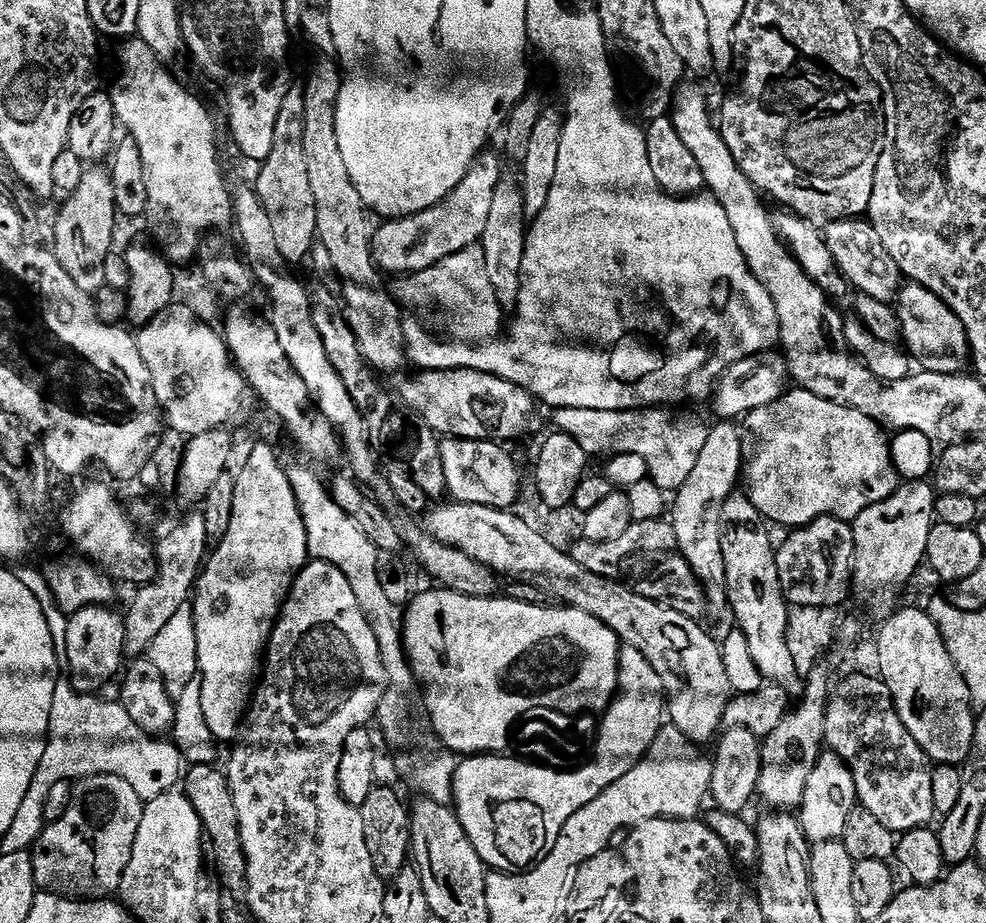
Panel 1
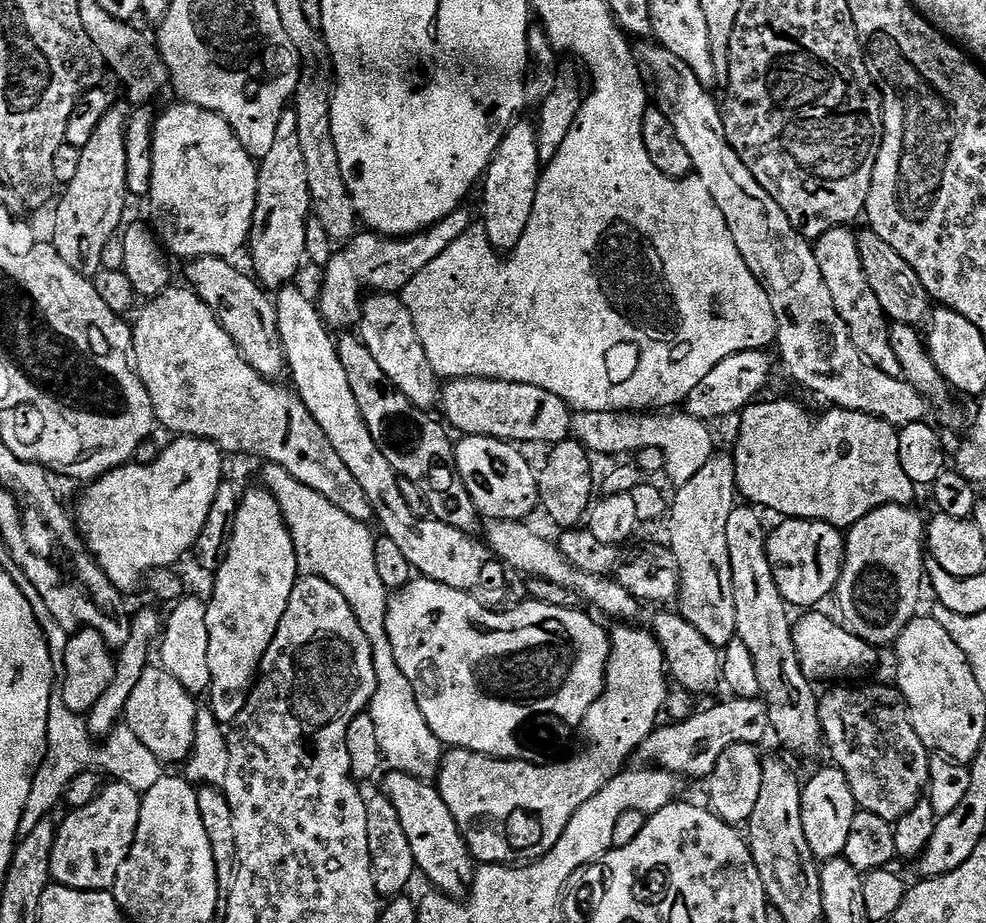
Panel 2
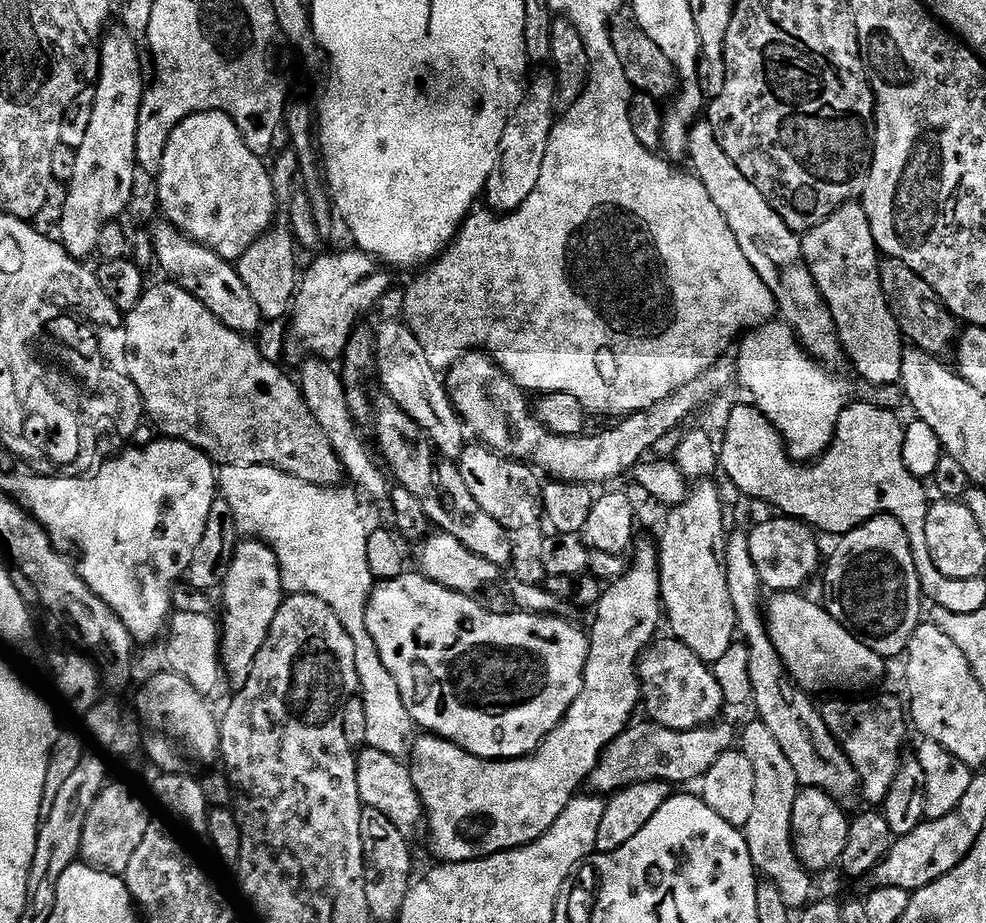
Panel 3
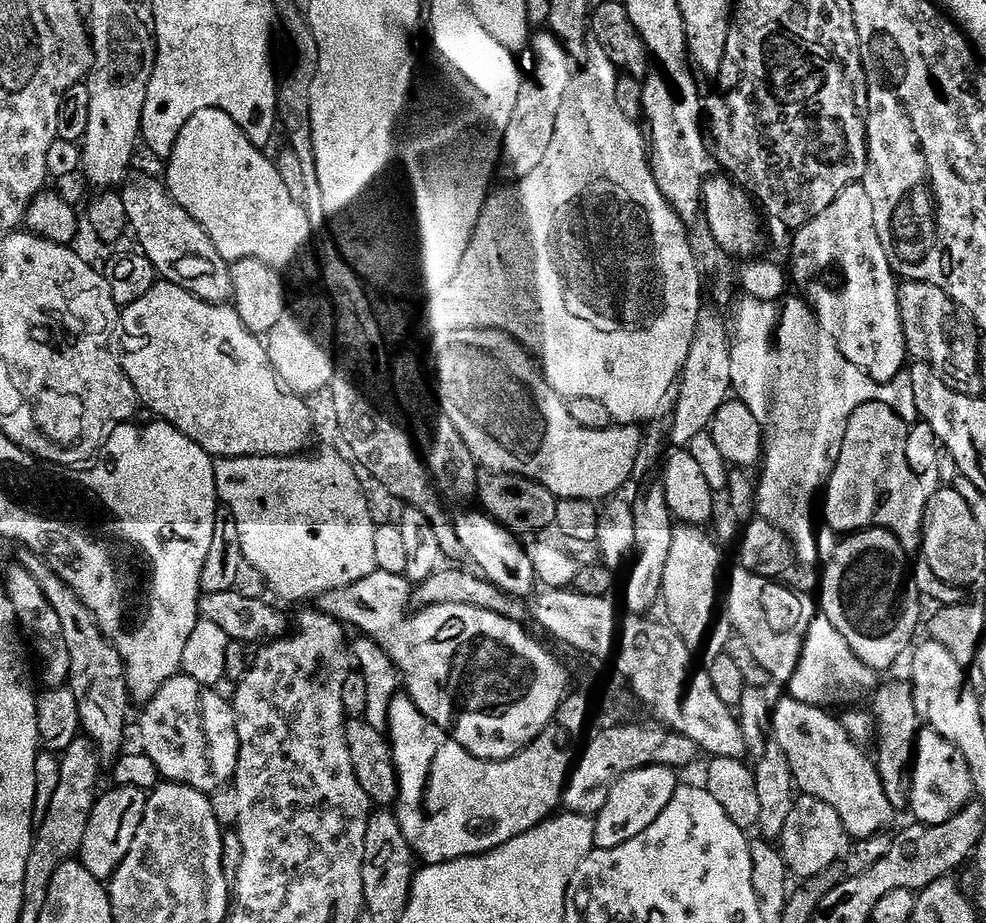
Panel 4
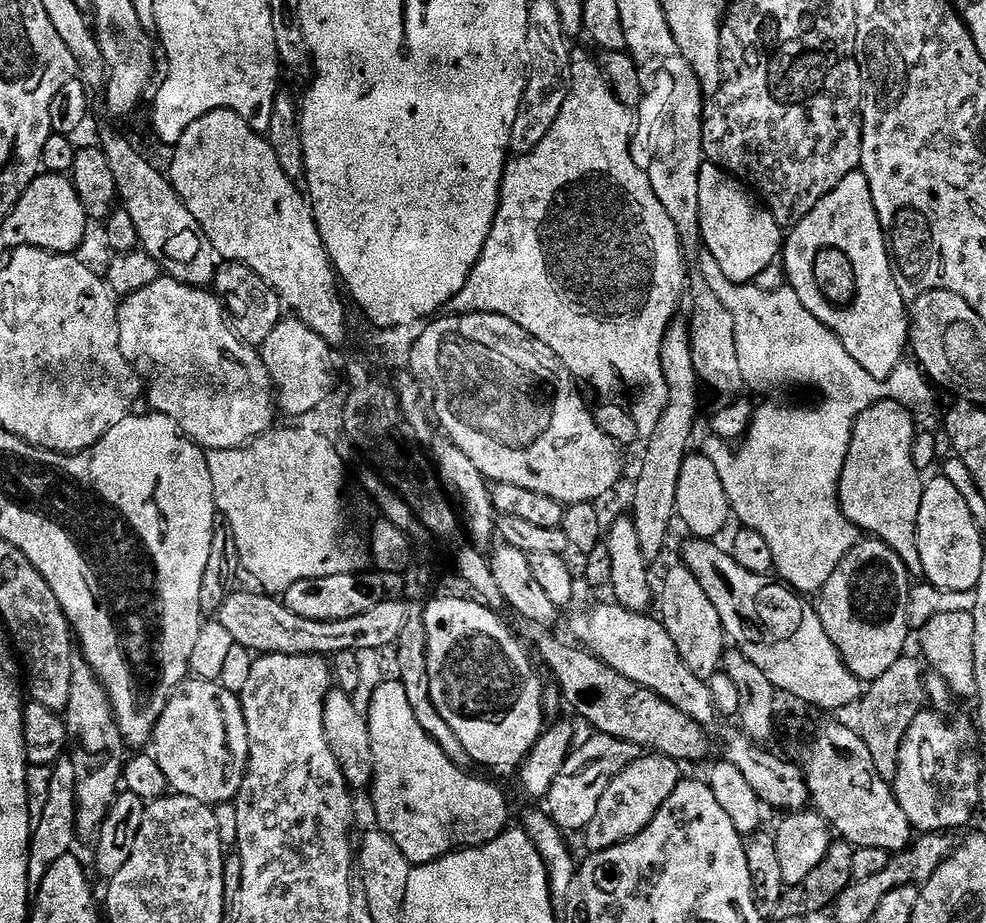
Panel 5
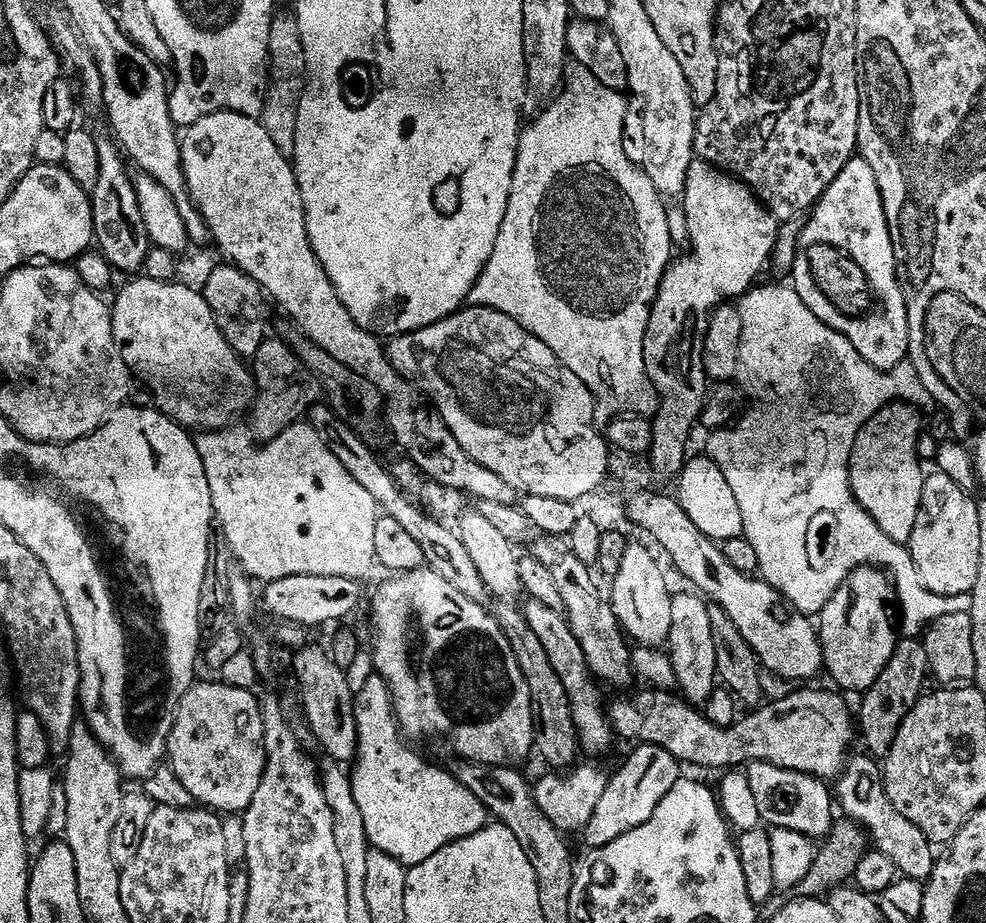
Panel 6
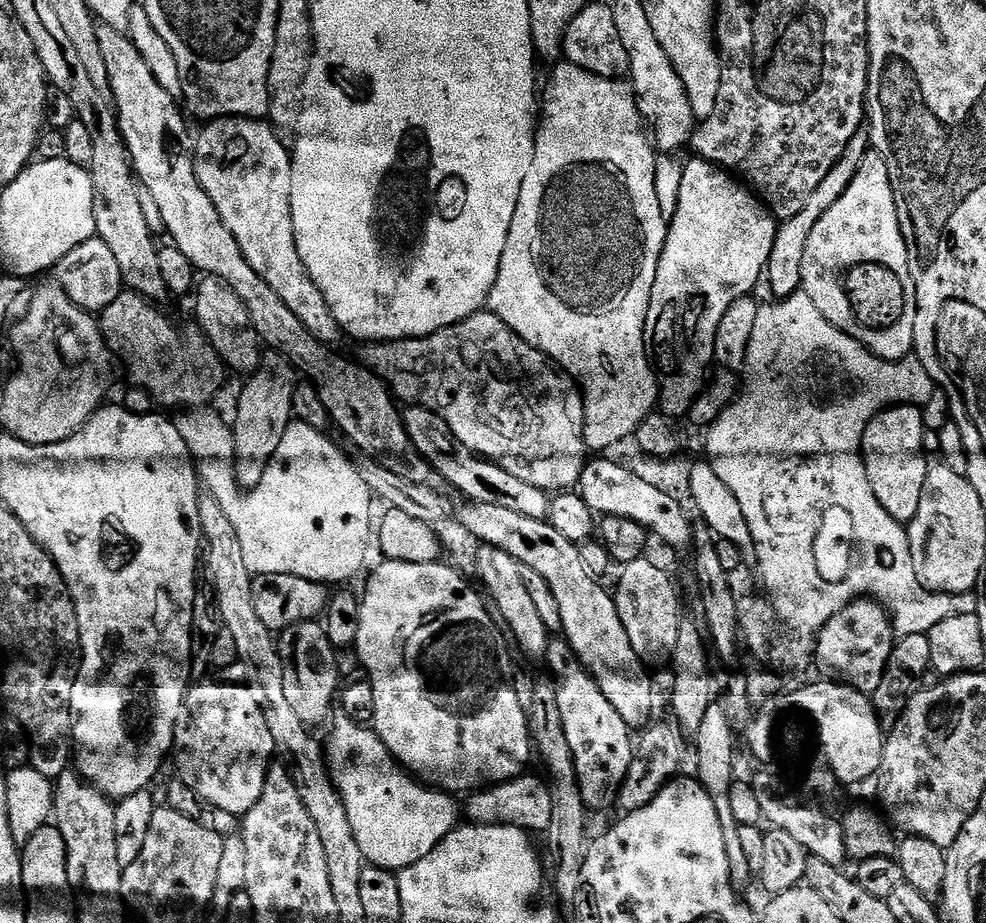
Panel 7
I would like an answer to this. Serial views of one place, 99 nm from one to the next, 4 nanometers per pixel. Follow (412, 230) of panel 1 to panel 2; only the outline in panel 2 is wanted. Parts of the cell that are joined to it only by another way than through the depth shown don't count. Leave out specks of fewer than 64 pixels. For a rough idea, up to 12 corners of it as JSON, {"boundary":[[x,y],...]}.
{"boundary":[[451,212],[412,236],[357,231],[322,268],[320,317],[359,321],[360,288],[396,294],[473,227]]}

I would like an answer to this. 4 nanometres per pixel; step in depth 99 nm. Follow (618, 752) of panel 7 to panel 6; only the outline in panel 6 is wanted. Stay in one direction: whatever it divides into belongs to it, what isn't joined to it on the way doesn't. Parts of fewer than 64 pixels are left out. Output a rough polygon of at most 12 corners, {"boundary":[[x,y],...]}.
{"boundary":[[522,611],[568,691],[579,747],[611,750],[614,733],[582,642],[563,612]]}

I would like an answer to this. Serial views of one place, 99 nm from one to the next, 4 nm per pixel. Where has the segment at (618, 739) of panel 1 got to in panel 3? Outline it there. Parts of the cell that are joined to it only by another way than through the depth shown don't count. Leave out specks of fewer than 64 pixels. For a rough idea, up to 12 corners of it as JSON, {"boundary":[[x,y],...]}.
{"boundary":[[635,545],[590,627],[588,684],[537,758],[410,753],[449,864],[542,838],[642,704],[660,553]]}

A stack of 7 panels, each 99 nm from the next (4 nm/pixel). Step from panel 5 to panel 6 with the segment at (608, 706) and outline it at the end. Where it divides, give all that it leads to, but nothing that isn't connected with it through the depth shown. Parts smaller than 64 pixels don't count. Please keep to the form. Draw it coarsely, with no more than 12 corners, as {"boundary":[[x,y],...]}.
{"boundary":[[804,686],[729,728],[672,690],[624,694],[612,731],[681,765],[770,762],[832,782],[857,739]]}

